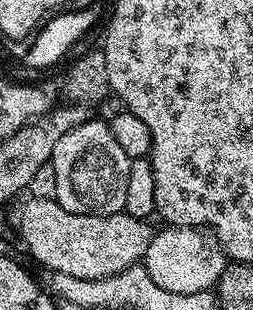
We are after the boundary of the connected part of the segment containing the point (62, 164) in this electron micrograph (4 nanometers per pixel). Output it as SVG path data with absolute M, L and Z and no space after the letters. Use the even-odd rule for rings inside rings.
M89 117L81 125L69 129L57 149L53 149L49 171L55 174L53 198L69 213L82 215L117 215L125 205L125 185L129 181L131 160L125 149L117 145L108 122Z

